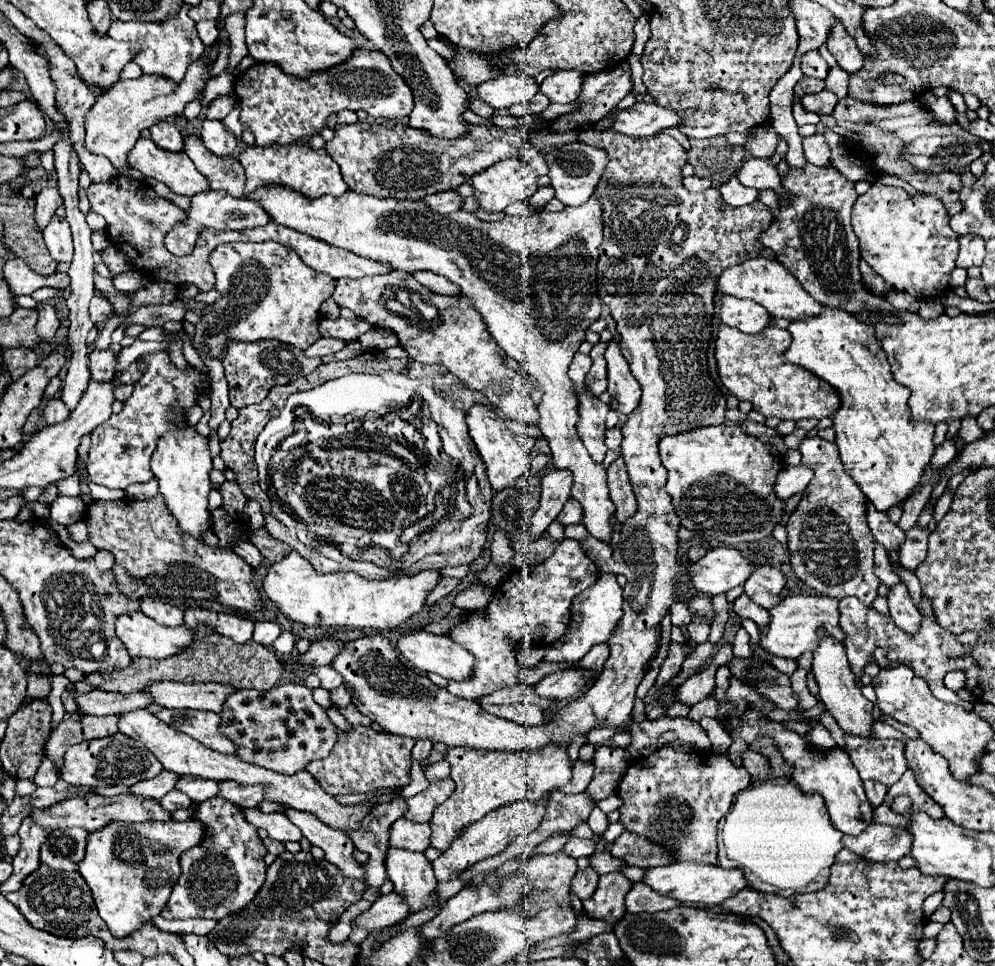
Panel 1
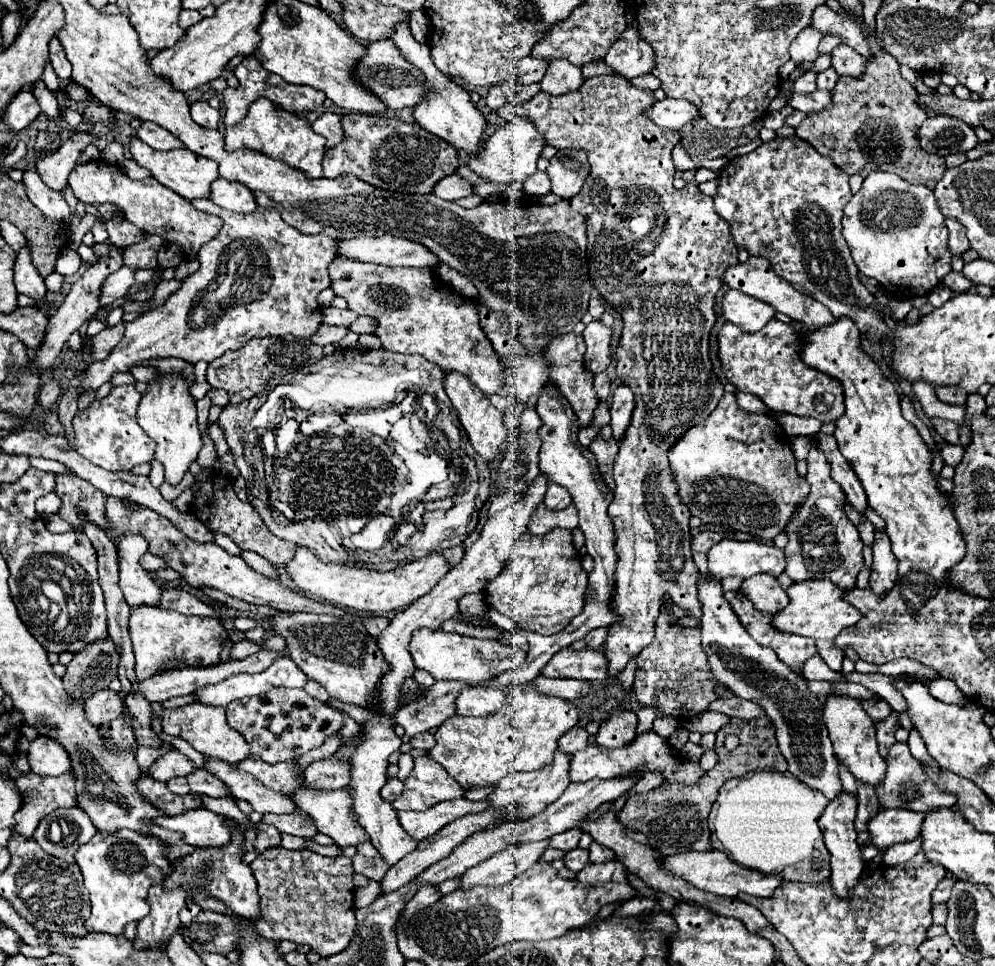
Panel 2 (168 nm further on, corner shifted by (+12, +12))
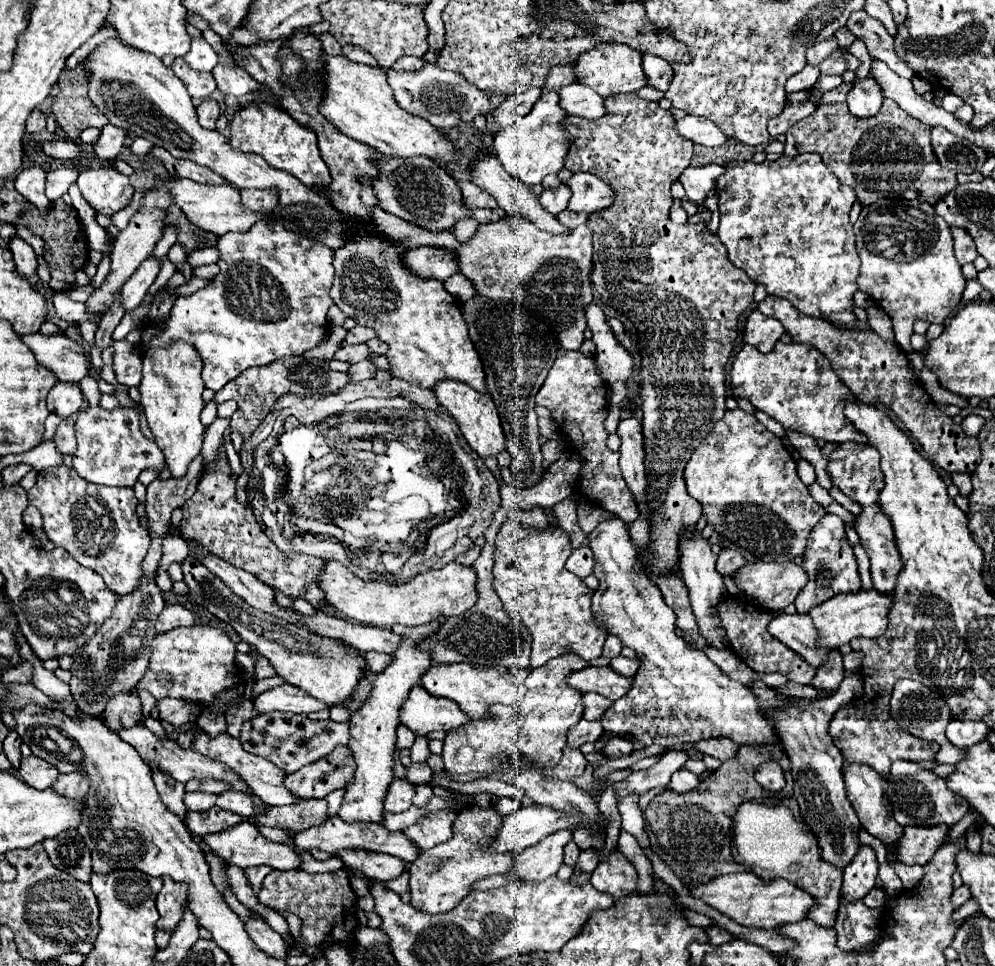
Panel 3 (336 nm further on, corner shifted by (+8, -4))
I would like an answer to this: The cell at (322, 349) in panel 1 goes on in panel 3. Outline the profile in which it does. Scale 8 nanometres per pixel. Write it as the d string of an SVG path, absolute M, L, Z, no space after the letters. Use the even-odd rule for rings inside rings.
M360 344L360 346L340 346L338 352L334 354L336 360L344 360L348 364L354 364L354 362L360 362L360 360L366 360L370 356L370 350L366 344Z

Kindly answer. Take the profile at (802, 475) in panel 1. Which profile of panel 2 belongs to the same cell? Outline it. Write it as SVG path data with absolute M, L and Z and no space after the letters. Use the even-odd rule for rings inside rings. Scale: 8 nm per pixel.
M794 436L792 438L792 452L796 456L796 460L806 460L808 450L810 450L810 438L808 436Z

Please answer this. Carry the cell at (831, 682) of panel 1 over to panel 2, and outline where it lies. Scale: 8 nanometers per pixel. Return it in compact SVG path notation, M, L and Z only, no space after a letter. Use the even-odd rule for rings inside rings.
M826 694L824 704L824 724L830 732L830 740L834 744L836 756L848 766L848 770L862 782L868 782L876 786L886 772L886 762L878 754L876 748L876 728L872 718L862 708L862 702L858 698L846 696L846 694Z

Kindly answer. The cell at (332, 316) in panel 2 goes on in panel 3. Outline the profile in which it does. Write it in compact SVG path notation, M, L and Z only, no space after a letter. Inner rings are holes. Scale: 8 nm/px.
M356 326L356 328L352 328L352 330L348 332L348 336L346 336L346 344L362 344L362 342L368 342L368 340L372 340L372 338L376 338L374 328Z

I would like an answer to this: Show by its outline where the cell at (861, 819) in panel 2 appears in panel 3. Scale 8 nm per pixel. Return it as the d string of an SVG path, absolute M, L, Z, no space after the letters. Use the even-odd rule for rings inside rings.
M862 846L848 868L844 868L844 882L840 900L862 900L878 878L878 862L870 846Z

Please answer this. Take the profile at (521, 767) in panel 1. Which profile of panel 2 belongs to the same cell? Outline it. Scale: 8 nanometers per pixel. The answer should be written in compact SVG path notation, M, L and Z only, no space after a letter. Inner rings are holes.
M526 684L504 690L508 694L508 706L500 712L480 718L450 716L434 734L436 744L430 748L432 758L440 762L464 790L494 786L506 776L540 770L542 766L552 764L560 736L578 722L578 710L574 704L542 696Z

